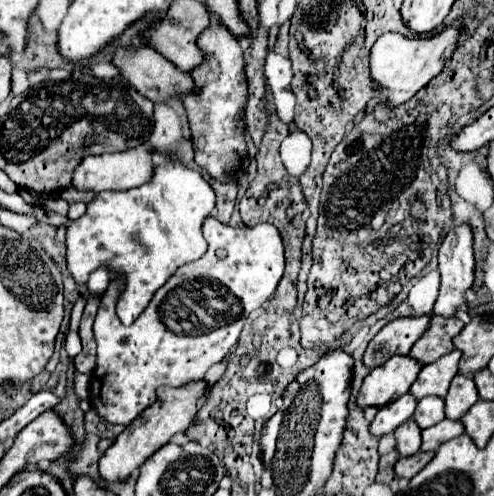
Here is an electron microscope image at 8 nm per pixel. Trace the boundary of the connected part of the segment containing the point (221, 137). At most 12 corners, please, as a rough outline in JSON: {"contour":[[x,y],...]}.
{"contour":[[211,24],[183,96],[195,162],[247,172],[243,46]]}

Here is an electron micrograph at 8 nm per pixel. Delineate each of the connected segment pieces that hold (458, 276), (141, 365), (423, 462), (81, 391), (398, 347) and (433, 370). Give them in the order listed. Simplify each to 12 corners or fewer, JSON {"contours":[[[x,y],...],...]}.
{"contours":[[[451,230],[439,248],[433,312],[453,318],[475,280],[473,234]],[[209,216],[199,260],[123,326],[109,282],[91,406],[129,426],[233,350],[285,268],[275,226]],[[417,452],[399,458],[395,472],[411,480],[423,470],[435,452]],[[75,374],[75,394],[79,400],[89,396],[89,376]],[[431,316],[389,322],[369,342],[363,364],[385,364],[407,352]],[[453,350],[423,366],[409,394],[421,400],[445,398],[459,370],[461,352]]]}

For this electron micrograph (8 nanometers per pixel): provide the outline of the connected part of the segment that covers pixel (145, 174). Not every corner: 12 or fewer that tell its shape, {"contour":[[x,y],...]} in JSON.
{"contour":[[153,148],[87,156],[77,190],[129,190],[151,180]]}

